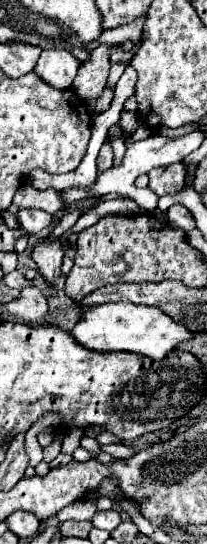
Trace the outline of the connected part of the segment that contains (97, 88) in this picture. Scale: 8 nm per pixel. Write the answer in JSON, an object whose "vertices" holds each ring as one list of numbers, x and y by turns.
{"vertices":[[100,44,96,50,92,50,92,58,88,62,82,62,80,74,76,76,76,82,72,84,72,90,82,100,96,100,98,96,102,96,106,88,112,48,122,48,122,46,120,44]]}

